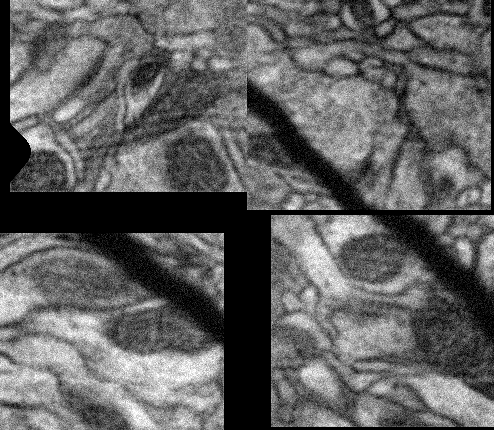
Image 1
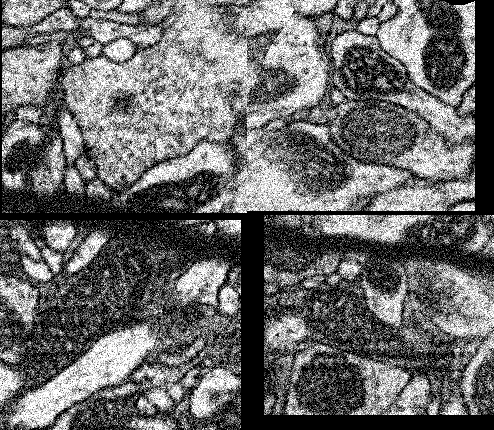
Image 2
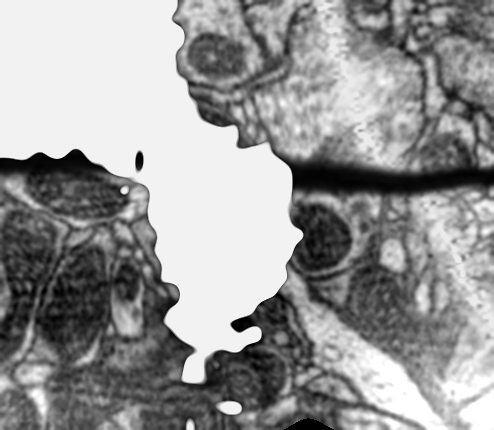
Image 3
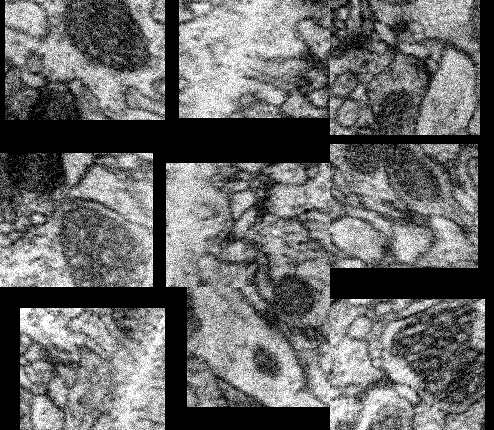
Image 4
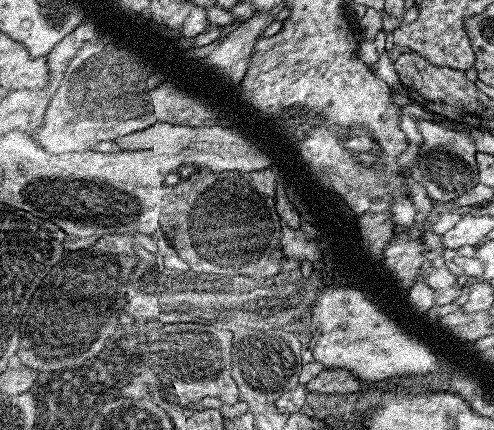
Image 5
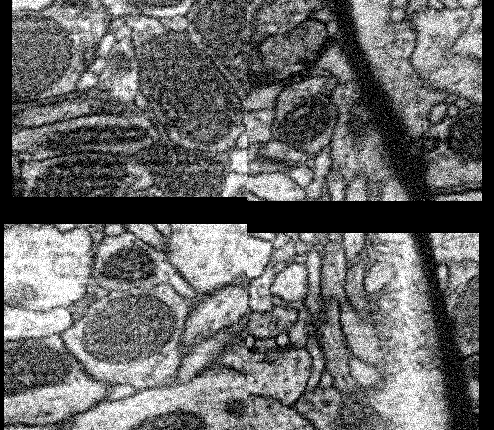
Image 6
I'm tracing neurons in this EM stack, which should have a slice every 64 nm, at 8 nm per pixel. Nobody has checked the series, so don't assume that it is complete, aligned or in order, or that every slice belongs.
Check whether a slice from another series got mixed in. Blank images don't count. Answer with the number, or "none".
4

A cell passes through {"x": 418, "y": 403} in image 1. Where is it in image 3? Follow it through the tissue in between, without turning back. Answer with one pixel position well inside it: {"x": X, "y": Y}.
{"x": 330, "y": 386}

